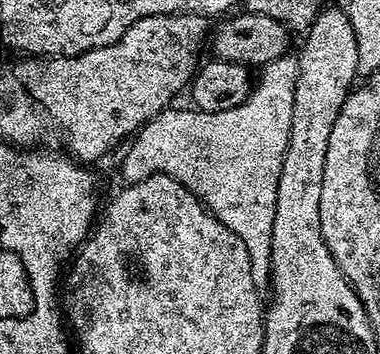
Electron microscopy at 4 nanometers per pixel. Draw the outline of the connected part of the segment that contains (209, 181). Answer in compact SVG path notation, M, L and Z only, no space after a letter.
M278 58L258 71L251 95L237 108L210 114L198 108L162 110L146 122L130 139L123 158L123 182L140 182L154 174L168 174L198 192L207 209L245 244L253 268L253 282L263 292L271 284L271 241L275 214L278 212L278 192L282 180L283 161L291 140L294 124L295 81L299 75L299 59Z

